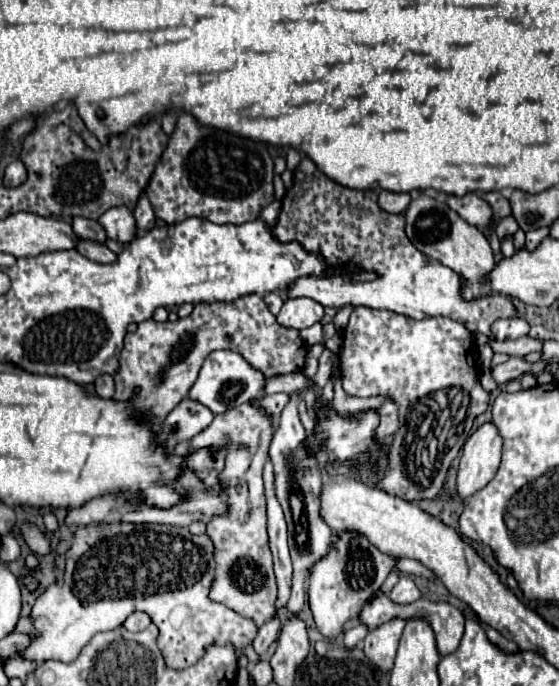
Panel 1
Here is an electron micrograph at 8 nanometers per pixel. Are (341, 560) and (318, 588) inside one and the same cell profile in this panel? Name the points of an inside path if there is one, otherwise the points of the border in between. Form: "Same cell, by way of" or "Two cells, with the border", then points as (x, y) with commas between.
Same cell, by way of (317, 585)

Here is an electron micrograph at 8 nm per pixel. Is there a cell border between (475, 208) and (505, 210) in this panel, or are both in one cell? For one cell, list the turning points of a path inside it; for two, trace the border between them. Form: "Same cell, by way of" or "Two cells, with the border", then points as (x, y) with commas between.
Two cells, with the border (479, 193), (480, 198), (483, 198), (490, 205), (490, 210), (492, 210), (492, 220), (490, 220), (489, 224), (486, 224), (486, 228), (482, 229)

